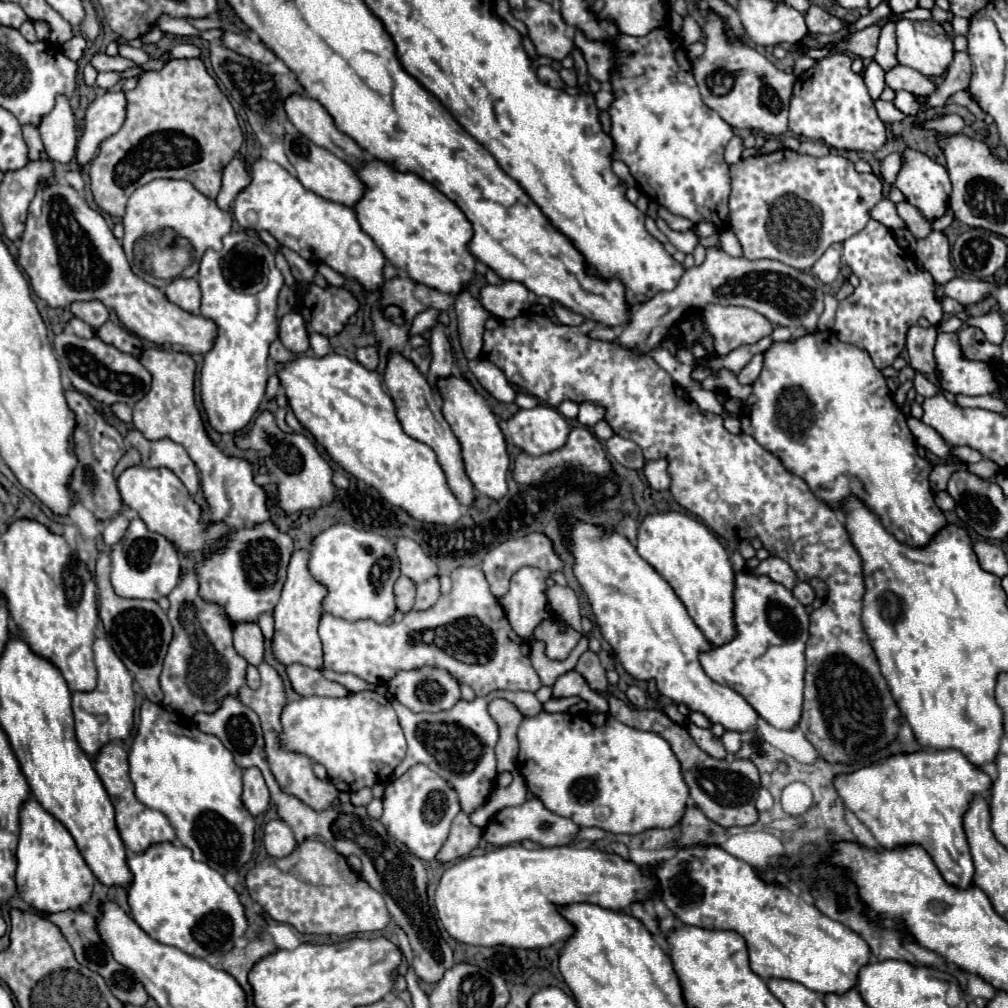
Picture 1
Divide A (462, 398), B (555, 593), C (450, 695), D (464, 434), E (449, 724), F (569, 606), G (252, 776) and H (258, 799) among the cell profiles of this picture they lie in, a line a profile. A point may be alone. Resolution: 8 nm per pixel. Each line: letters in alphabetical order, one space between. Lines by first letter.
A D
B F
C
E
G H

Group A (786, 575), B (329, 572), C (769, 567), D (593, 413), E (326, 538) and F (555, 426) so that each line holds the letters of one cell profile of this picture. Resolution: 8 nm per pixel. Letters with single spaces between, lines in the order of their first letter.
A C
B E
D
F

